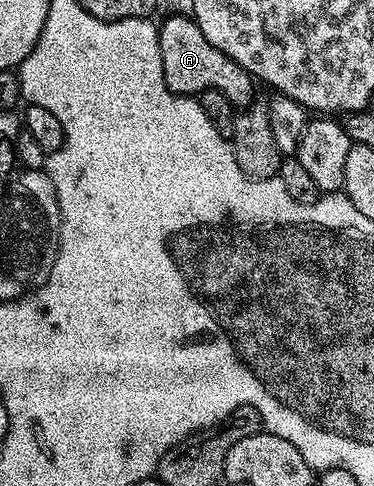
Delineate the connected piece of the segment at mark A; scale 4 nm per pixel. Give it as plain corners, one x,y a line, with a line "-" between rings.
165,16
162,21
159,24
157,37
163,58
163,78
166,88
176,92
178,96
191,97
196,97
209,88
219,90
219,94
223,94
227,98
227,102
231,102
234,109
237,110
244,110
254,103
254,76
247,70
243,70
243,66
239,66
239,62
235,62
230,56
223,54
223,50
215,50
215,46
211,46
211,42
207,42
207,38
203,38
203,30
199,30
196,20
187,16

